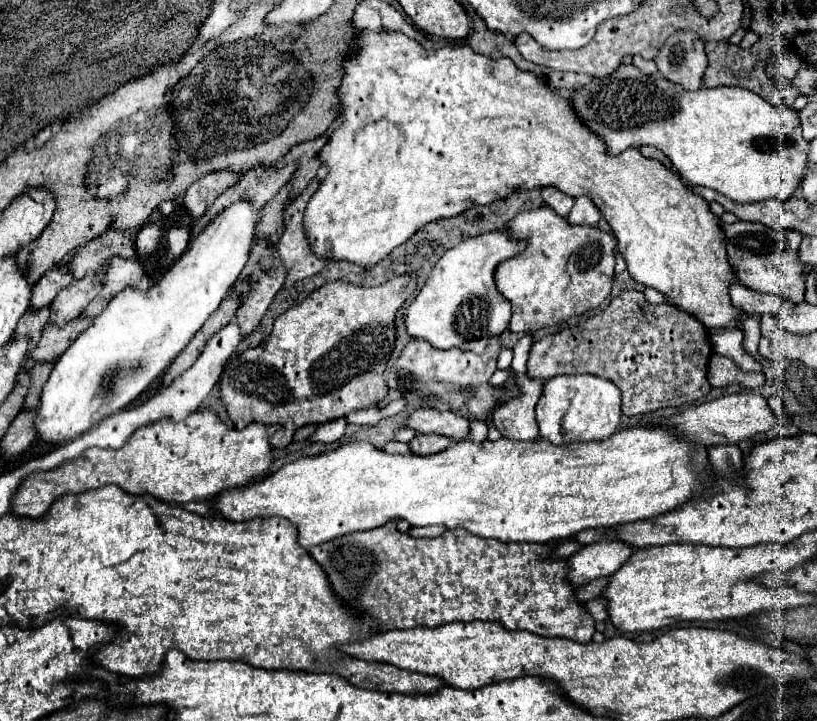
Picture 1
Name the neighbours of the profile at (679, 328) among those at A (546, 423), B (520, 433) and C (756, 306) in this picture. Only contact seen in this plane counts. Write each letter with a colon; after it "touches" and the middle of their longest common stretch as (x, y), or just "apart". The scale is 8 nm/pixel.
A: touches (593, 375)
B: touches (526, 367)
C: apart

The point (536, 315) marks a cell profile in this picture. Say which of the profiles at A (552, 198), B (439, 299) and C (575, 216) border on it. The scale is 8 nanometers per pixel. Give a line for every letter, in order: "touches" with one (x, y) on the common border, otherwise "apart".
A: touches (554, 210)
B: touches (505, 261)
C: touches (579, 224)

